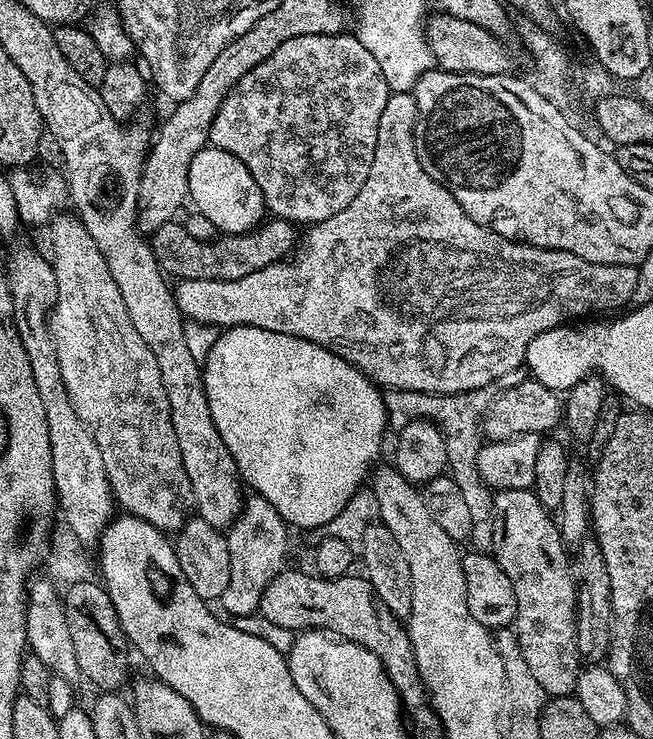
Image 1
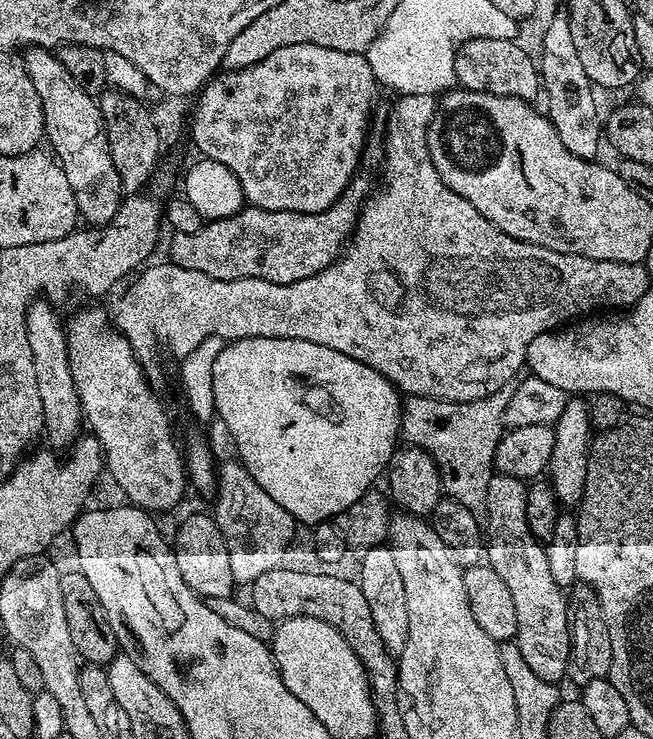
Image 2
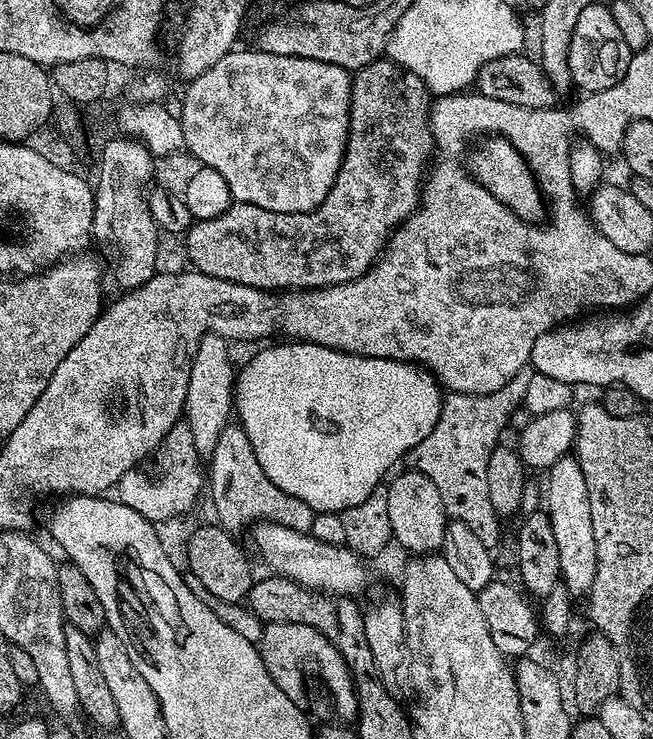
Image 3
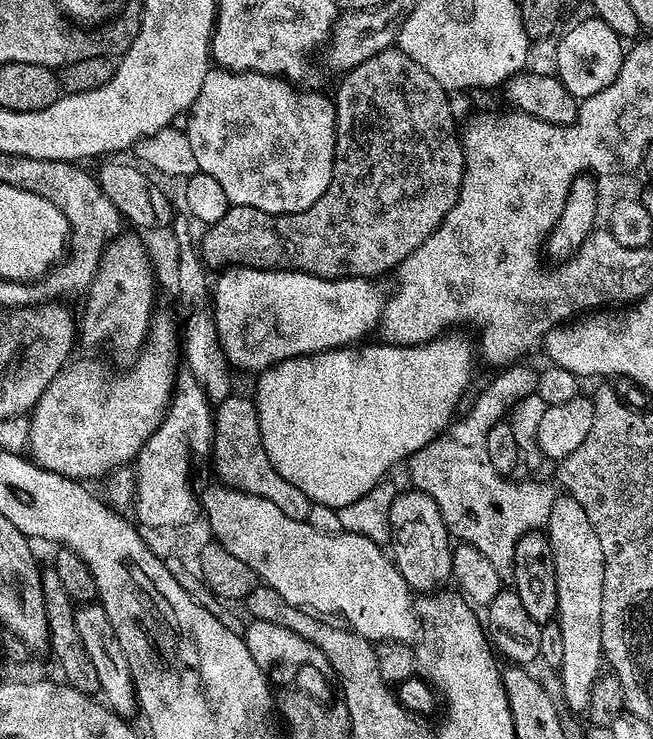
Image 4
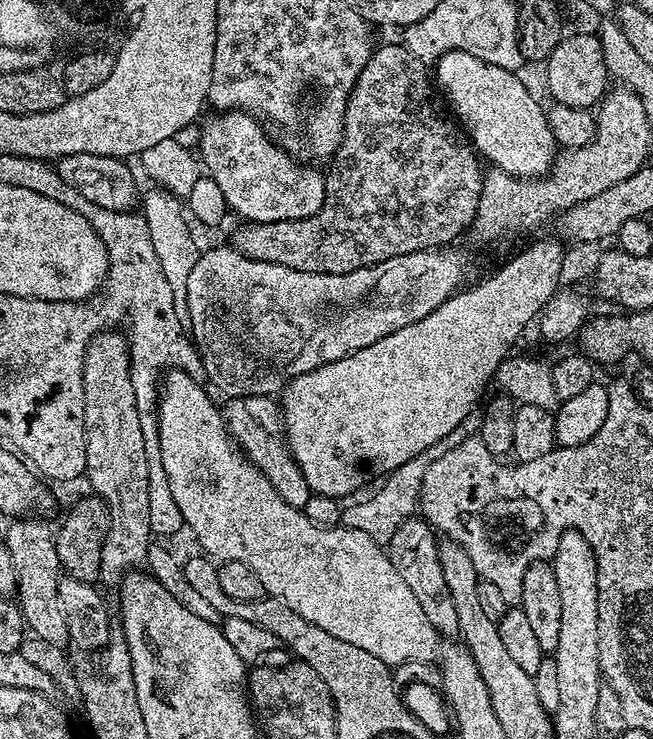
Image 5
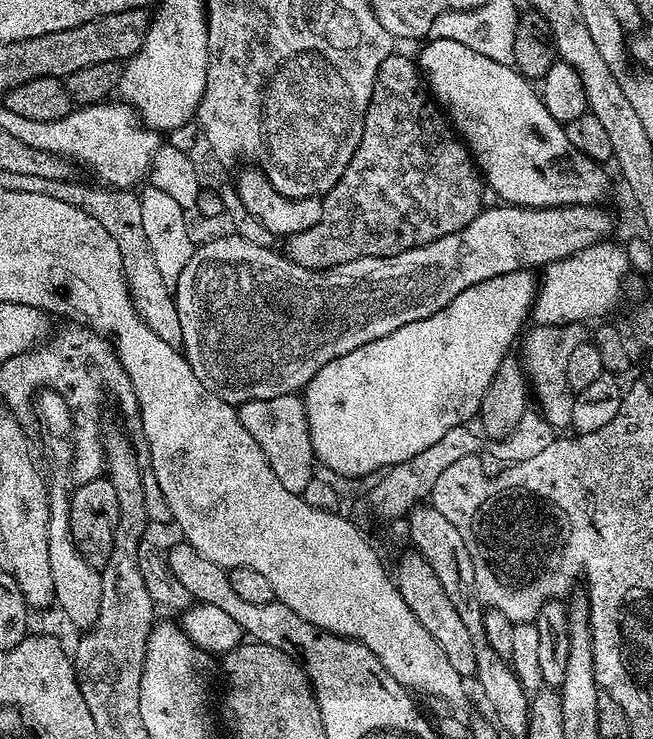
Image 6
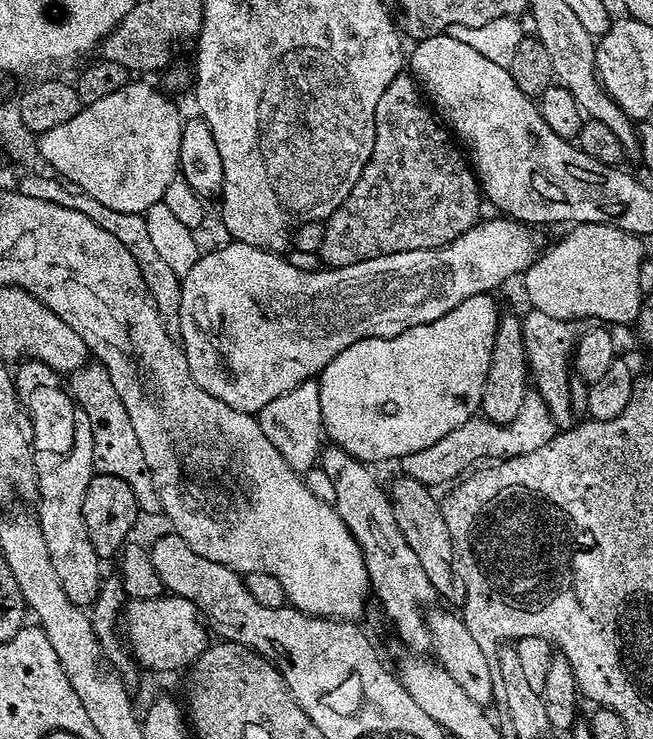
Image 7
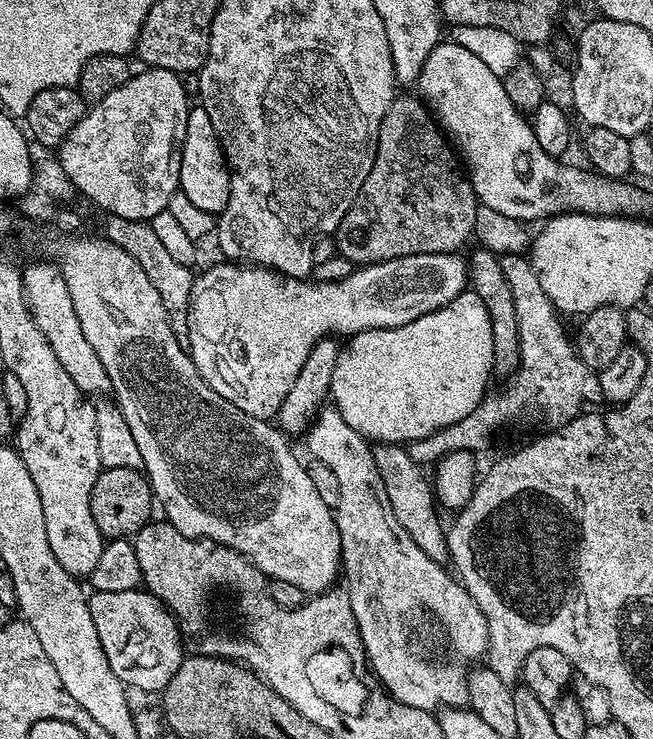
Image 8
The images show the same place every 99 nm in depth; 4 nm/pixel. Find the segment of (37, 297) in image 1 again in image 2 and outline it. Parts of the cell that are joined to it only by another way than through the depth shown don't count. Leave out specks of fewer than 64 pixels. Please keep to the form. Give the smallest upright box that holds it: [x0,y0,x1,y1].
[26,298,84,450]

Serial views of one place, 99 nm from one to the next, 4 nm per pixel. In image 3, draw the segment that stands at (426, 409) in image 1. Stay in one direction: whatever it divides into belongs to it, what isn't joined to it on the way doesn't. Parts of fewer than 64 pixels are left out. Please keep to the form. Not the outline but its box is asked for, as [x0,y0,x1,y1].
[406,364,534,546]

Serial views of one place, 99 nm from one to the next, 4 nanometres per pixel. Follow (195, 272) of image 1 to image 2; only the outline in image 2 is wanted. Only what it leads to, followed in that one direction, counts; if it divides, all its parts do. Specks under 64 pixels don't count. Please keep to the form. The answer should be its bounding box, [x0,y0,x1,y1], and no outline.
[168,174,374,284]

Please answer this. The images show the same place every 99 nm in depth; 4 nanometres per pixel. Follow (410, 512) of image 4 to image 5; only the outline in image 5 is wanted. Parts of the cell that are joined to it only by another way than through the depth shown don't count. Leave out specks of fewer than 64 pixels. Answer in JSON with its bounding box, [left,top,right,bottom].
[386,518,459,637]

